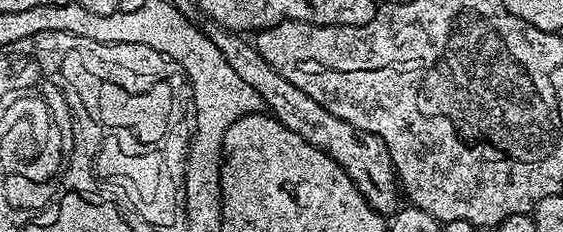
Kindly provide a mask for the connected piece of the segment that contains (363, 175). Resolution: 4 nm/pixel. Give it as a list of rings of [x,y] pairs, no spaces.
[[[212,23],[206,24],[203,31],[211,39],[211,43],[215,43],[223,59],[231,63],[235,75],[239,75],[243,83],[255,87],[264,108],[291,131],[295,131],[295,135],[299,135],[304,141],[327,154],[355,183],[365,202],[376,213],[393,215],[402,208],[403,193],[399,188],[397,170],[394,169],[393,160],[387,151],[387,143],[379,139],[379,135],[371,135],[371,131],[357,129],[351,123],[331,115],[331,111],[315,103],[315,99],[311,99],[307,91],[299,91],[295,83],[287,83],[287,79],[283,79],[283,75],[279,75],[279,71],[275,71],[271,63],[263,59],[263,55],[259,55],[256,44],[249,42],[248,45],[245,42],[248,40],[242,34],[233,33],[222,25]]]

